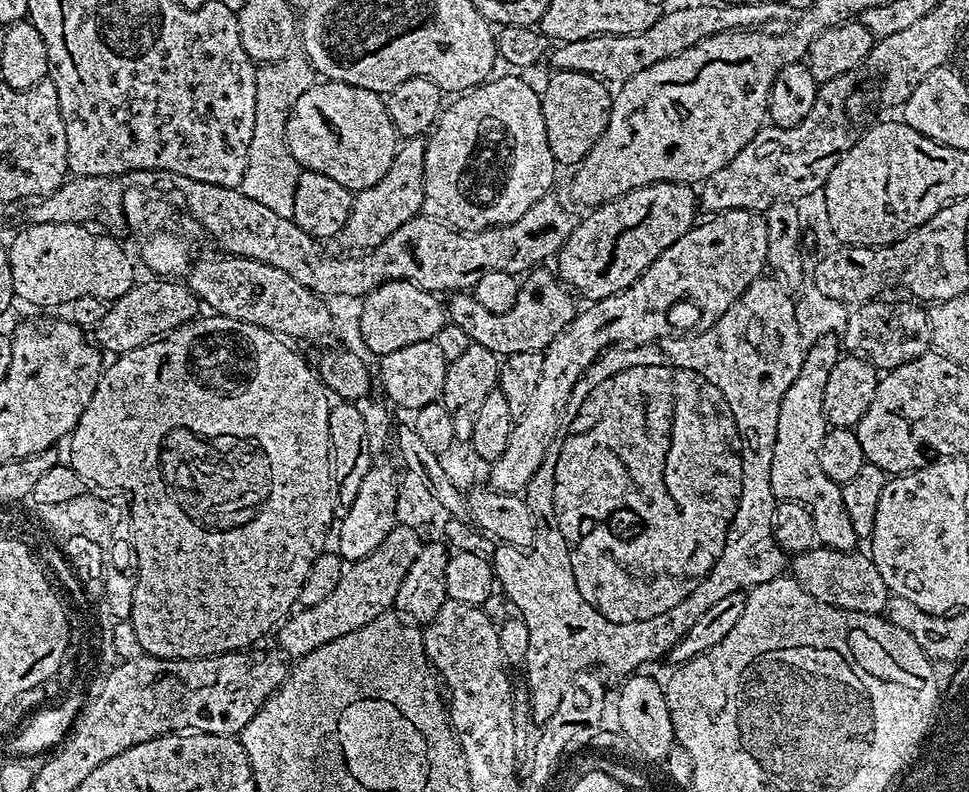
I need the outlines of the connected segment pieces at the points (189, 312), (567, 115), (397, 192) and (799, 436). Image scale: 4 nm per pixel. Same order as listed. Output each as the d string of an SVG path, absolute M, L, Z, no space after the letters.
M148 278L146 282L138 284L133 283L127 291L121 293L104 311L102 316L97 317L93 323L92 330L94 330L93 341L96 346L102 349L105 353L119 354L122 352L129 352L139 345L146 342L146 339L154 338L158 335L163 335L165 332L172 331L173 328L180 324L186 324L197 317L198 302L192 292L185 286L180 286L168 282L166 278Z
M581 72L551 73L548 85L542 88L540 109L546 130L548 145L557 165L575 166L584 159L589 150L596 145L600 135L606 130L608 109L612 106L612 96L605 81Z
M413 136L399 145L396 157L392 159L390 170L377 184L355 193L351 201L351 211L344 224L342 239L352 250L376 248L402 222L410 222L422 208L422 165L424 163L424 136Z
M816 344L809 352L807 349L803 353L798 378L794 378L790 390L786 390L778 410L770 462L770 486L777 501L801 504L808 511L817 545L834 551L850 552L857 547L858 537L850 526L850 518L842 502L841 485L826 478L826 474L822 474L822 466L818 466L818 450L822 450L822 438L826 431L824 394L828 391L830 370L837 363L838 355L832 344Z

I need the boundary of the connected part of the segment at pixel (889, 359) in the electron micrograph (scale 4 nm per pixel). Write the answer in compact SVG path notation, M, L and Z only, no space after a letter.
M869 302L851 309L843 321L844 326L844 348L849 357L855 358L861 362L867 362L876 370L891 370L902 366L911 360L917 358L926 351L929 351L932 335L928 325L928 314L923 307L908 304L880 304L884 302Z

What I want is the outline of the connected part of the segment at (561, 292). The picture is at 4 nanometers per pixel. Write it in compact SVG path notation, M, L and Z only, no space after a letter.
M544 266L533 267L531 271L525 280L519 281L514 306L510 306L506 314L490 314L486 306L478 306L471 294L461 290L447 297L447 319L464 331L471 343L486 346L486 350L496 353L497 357L523 352L543 353L548 343L576 317L578 304L572 301L573 293L561 283L555 271L547 272Z

